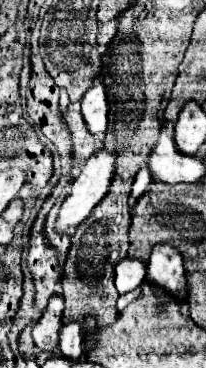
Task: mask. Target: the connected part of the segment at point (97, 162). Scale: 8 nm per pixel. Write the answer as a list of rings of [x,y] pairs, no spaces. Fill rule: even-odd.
[[[107,150],[93,152],[79,176],[71,182],[71,194],[63,200],[59,216],[55,220],[55,232],[65,234],[69,228],[79,226],[91,210],[101,202],[111,184],[111,174],[115,174],[115,156]]]

